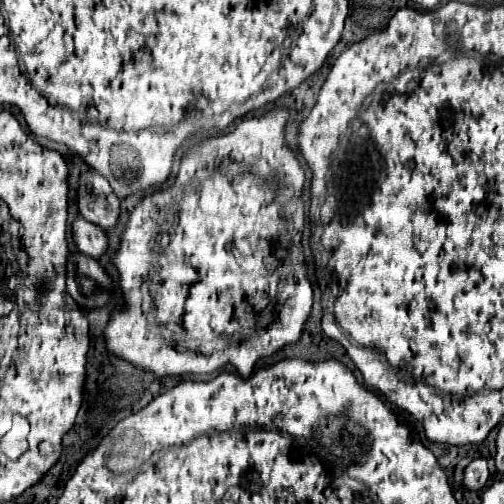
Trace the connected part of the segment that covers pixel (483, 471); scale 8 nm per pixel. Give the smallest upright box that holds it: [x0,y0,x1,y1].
[463,457,489,491]

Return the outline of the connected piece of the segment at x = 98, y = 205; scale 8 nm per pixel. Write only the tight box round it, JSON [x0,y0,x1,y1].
[79,171,121,231]

